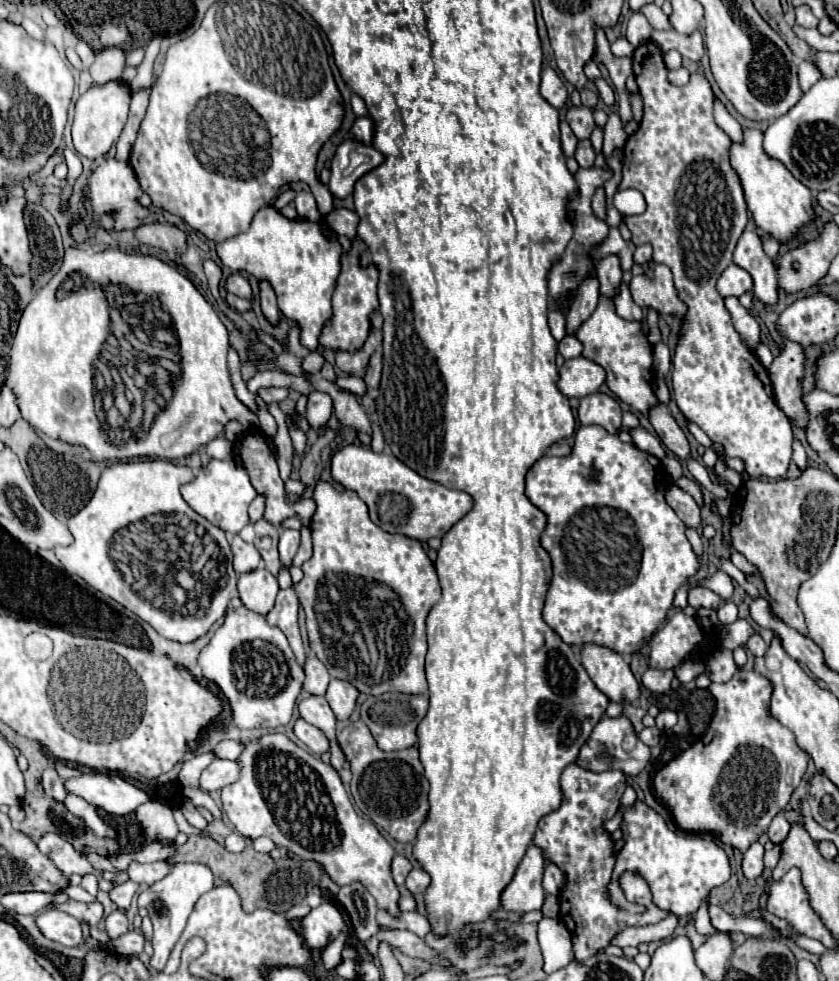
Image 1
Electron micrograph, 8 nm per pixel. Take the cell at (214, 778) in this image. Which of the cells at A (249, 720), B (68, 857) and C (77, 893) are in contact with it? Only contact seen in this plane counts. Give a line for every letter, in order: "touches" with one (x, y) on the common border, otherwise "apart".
A: apart
B: apart
C: apart

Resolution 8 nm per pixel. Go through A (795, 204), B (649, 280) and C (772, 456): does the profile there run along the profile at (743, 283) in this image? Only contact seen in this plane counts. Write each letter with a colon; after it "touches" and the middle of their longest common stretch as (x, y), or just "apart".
A: apart
B: apart
C: touches (718, 278)

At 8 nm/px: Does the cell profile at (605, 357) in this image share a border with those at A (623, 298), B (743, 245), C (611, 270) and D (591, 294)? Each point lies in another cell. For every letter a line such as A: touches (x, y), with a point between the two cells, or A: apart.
A: touches (622, 317)
B: apart
C: touches (606, 298)
D: touches (588, 318)

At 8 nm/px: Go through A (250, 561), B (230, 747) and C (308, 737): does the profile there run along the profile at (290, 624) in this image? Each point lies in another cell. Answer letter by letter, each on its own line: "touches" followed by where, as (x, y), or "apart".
A: apart
B: apart
C: apart

